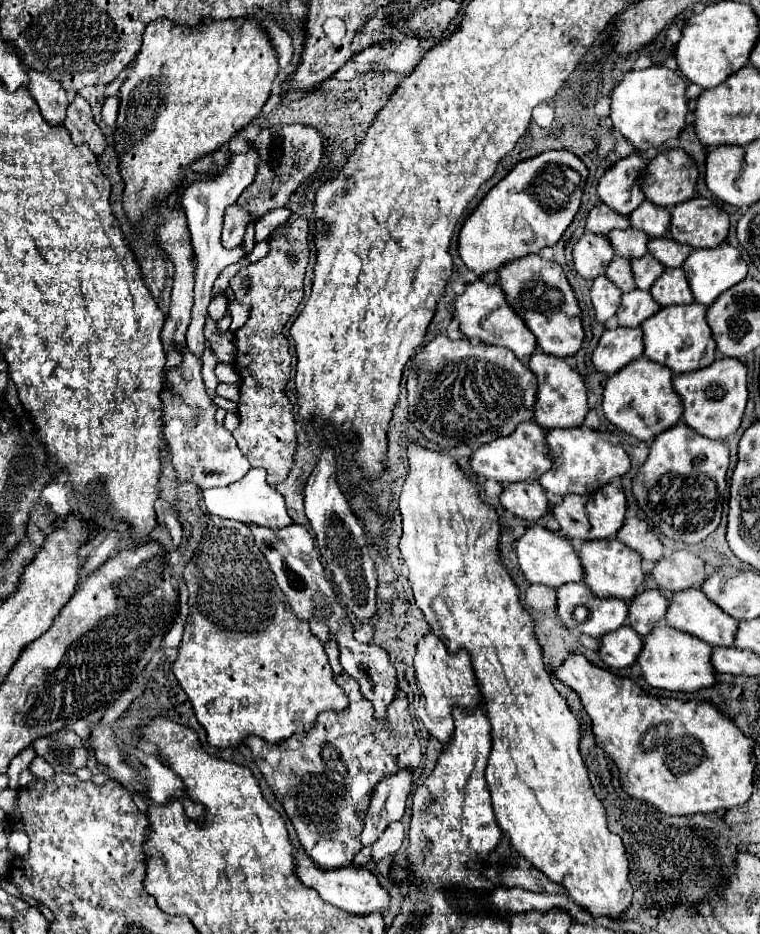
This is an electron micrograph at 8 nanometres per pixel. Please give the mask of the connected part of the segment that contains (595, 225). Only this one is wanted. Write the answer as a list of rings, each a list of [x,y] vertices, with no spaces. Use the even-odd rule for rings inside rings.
[[[600,203],[600,207],[594,207],[586,223],[586,231],[600,233],[600,235],[606,235],[612,229],[628,229],[628,227],[630,227],[630,219],[626,215],[618,215],[606,203]]]

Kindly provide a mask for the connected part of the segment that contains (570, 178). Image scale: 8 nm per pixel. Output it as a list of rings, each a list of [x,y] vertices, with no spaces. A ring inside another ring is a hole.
[[[544,151],[532,159],[520,161],[486,195],[486,199],[478,205],[478,209],[466,219],[460,231],[460,247],[458,247],[464,265],[480,277],[488,271],[498,271],[500,267],[504,267],[514,259],[538,253],[542,247],[556,245],[580,209],[586,179],[588,179],[586,165],[570,151]]]

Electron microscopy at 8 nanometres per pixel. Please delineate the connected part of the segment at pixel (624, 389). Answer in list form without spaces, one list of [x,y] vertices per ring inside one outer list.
[[[644,355],[608,379],[602,409],[610,423],[638,437],[640,441],[652,441],[656,435],[678,423],[684,413],[682,399],[672,387],[672,371],[660,363],[646,359]]]

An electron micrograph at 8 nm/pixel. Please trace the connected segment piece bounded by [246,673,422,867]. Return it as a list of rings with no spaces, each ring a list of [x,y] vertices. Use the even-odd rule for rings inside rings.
[[[344,673],[334,676],[334,681],[350,697],[350,709],[346,709],[344,713],[326,711],[318,717],[314,729],[304,735],[294,735],[278,745],[266,743],[260,737],[246,739],[246,745],[256,757],[256,763],[262,765],[264,779],[288,813],[302,847],[314,859],[314,863],[318,863],[318,867],[346,867],[346,863],[352,863],[354,855],[360,851],[362,811],[366,811],[366,803],[370,801],[370,791],[374,789],[374,783],[402,767],[416,769],[422,759],[420,741],[414,735],[414,725],[408,713],[408,699],[402,691],[398,691],[398,699],[394,699],[394,703],[390,705],[390,715],[386,717],[386,723],[378,723],[374,719],[374,707],[370,707],[370,703],[362,699],[362,693],[358,691],[358,683],[354,683],[354,679]]]

